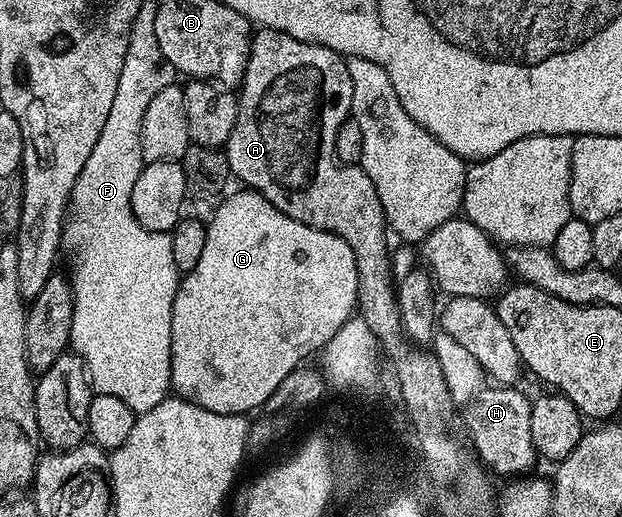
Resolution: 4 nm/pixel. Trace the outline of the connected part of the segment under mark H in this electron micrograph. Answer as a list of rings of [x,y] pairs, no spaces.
[[[441,329],[435,330],[430,347],[433,355],[437,357],[440,369],[442,369],[442,375],[444,375],[444,381],[455,405],[455,410],[461,413],[464,423],[470,431],[473,443],[471,446],[479,460],[485,466],[493,465],[495,471],[502,475],[514,477],[525,474],[522,472],[528,470],[538,459],[530,433],[531,400],[526,399],[518,392],[517,388],[493,382],[482,365],[478,363],[478,359],[474,358],[474,355],[471,355],[470,351],[458,343],[448,332]]]

